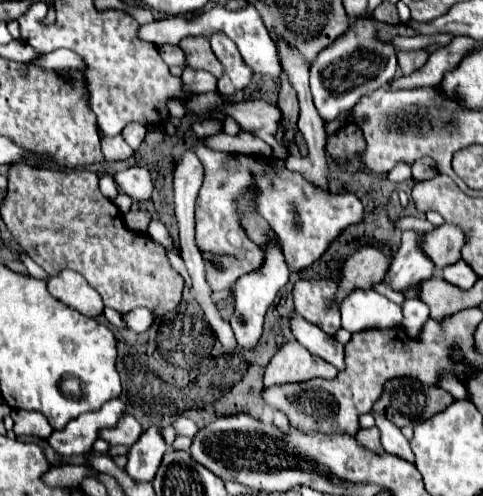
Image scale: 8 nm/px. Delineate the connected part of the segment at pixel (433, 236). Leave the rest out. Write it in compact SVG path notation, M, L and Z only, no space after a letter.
M444 224L430 232L424 232L420 248L434 262L436 268L446 268L460 260L460 250L464 246L464 232L458 226Z

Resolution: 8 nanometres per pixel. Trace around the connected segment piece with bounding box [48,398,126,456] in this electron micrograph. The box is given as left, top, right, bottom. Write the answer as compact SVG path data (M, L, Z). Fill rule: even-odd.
M120 398L110 400L100 410L74 418L64 430L54 430L48 436L48 444L60 456L86 454L92 450L92 442L98 438L98 430L104 426L114 426L124 410L126 406Z

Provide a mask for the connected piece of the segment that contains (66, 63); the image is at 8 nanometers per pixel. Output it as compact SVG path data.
M54 50L54 52L48 52L48 54L44 54L44 58L38 58L36 64L44 66L44 68L70 68L70 66L72 68L80 68L80 70L86 68L84 58L80 58L72 50Z

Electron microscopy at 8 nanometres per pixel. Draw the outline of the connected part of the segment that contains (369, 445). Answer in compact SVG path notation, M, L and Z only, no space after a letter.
M376 426L360 429L356 434L357 441L372 452L382 455L384 450L380 443L380 432Z

